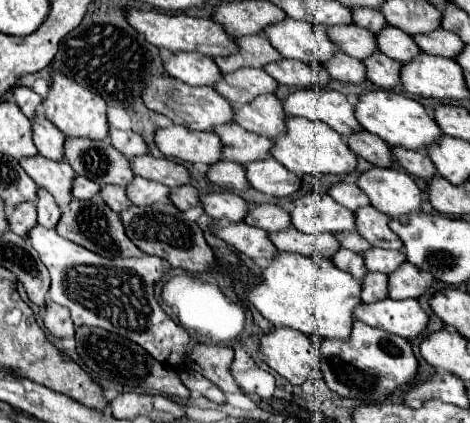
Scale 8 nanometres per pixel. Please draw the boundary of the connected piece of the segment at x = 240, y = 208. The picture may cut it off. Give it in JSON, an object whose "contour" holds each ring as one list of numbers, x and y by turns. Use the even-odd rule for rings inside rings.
{"contour":[[210,191,206,195,200,195,200,203,206,215,222,223,244,221,246,211,248,211,246,201,232,191,218,191,218,193]]}

